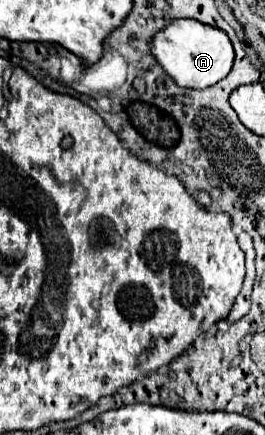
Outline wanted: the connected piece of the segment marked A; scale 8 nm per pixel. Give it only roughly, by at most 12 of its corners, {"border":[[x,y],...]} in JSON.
{"border":[[172,20],[150,52],[178,86],[226,78],[234,48],[220,28]]}

